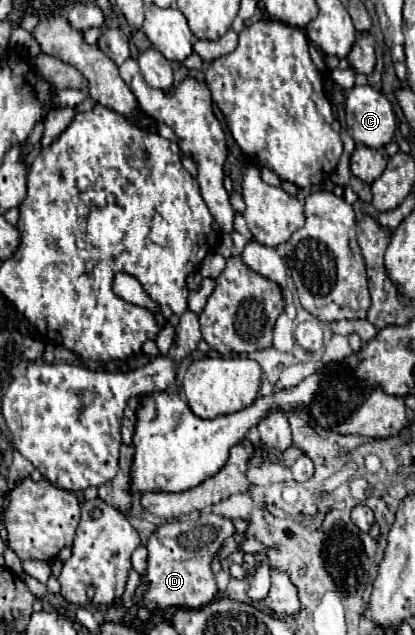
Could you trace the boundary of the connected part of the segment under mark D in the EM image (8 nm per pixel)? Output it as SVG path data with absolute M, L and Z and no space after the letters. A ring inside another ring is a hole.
M191 513L163 523L147 543L149 571L141 575L135 603L145 597L149 609L153 609L153 603L157 603L157 607L177 609L199 609L209 605L217 595L217 581L211 571L211 559L221 543L233 533L235 527L231 519L211 513Z

